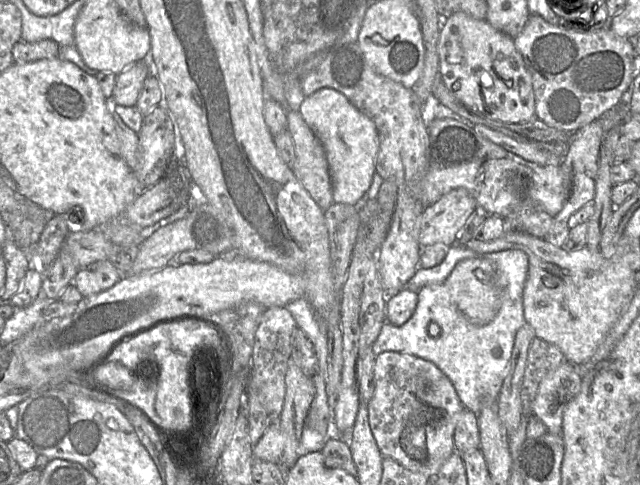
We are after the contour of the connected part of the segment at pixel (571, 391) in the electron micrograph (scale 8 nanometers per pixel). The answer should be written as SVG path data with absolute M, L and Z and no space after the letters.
M569 361L551 371L541 381L532 414L544 423L548 432L562 434L564 409L579 393L581 383L579 367Z

